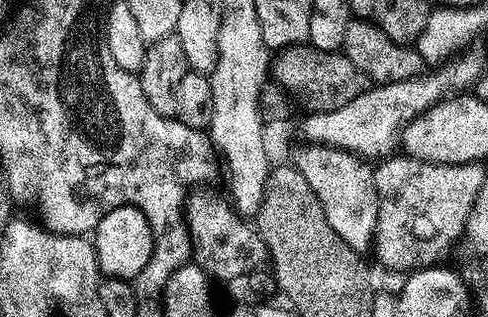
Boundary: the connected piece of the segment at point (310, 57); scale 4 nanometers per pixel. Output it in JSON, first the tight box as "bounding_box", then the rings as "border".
{"bounding_box":[272,43,368,112],"border":[[[309,43],[281,49],[272,60],[272,80],[289,92],[291,97],[298,99],[299,96],[310,112],[340,110],[340,106],[348,106],[352,98],[364,94],[368,87],[366,75],[356,70],[356,66],[352,66],[341,51],[325,52]]]}

